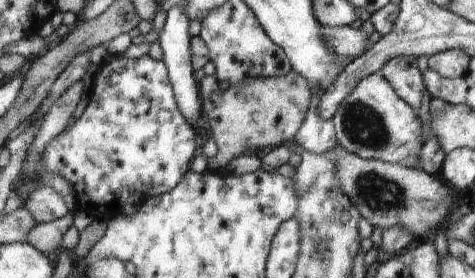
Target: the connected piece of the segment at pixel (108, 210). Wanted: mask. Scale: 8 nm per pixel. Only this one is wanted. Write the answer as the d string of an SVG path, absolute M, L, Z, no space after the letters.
M149 55L138 59L108 57L99 66L89 94L89 104L80 118L47 145L42 158L45 165L43 174L60 174L74 188L76 200L72 203L73 208L109 222L119 216L122 210L118 210L118 202L102 200L118 200L118 196L126 192L128 198L136 198L134 204L141 204L140 196L161 196L183 181L196 152L196 132L180 111L162 58L156 61Z

